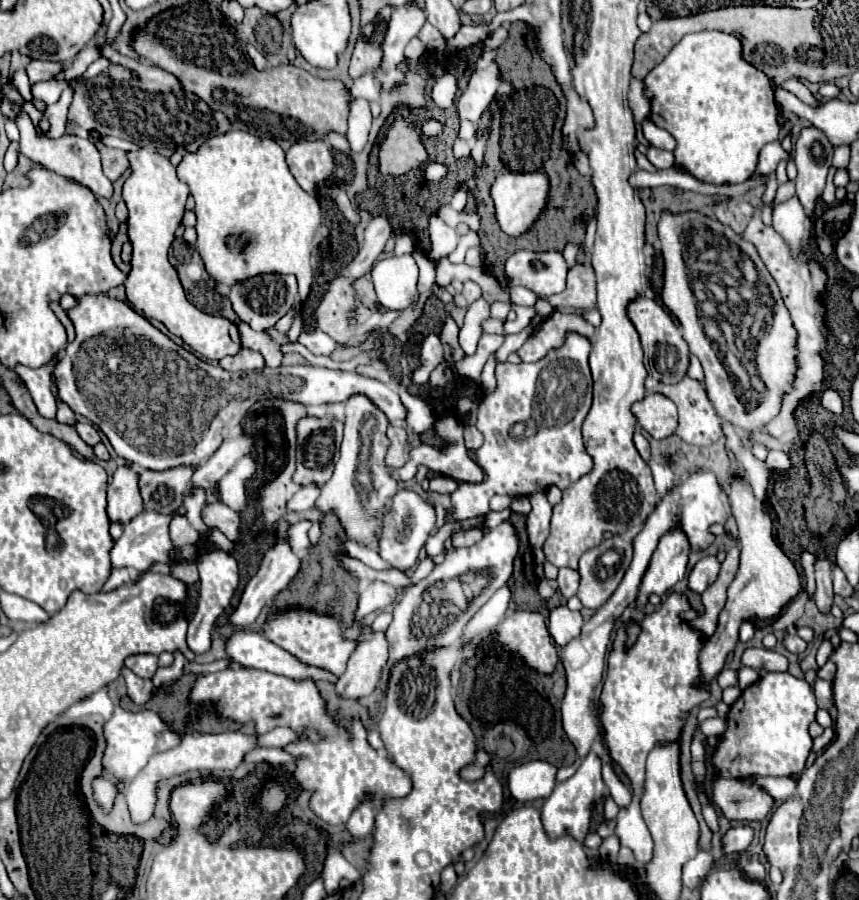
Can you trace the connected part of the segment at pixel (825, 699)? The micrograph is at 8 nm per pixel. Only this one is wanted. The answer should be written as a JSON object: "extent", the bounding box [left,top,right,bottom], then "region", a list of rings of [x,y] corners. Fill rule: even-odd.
{"extent":[813,677,833,710],"region":[[[816,677],[813,690],[819,708],[828,710],[833,706],[833,689],[831,682]]]}

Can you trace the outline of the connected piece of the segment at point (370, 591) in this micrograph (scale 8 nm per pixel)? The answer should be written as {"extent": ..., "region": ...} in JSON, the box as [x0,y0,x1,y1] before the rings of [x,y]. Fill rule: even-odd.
{"extent":[356,580,398,620],"region":[[[380,580],[368,584],[362,590],[362,594],[360,594],[358,610],[356,610],[356,620],[362,620],[364,616],[394,604],[396,598],[398,598],[398,590],[392,584],[386,584],[386,582],[380,582]]]}

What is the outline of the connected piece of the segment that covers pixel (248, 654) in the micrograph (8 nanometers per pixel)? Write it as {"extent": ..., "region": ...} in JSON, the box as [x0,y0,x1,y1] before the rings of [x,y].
{"extent":[224,630,338,680],"region":[[[234,630],[224,644],[224,650],[226,656],[240,666],[282,674],[294,680],[308,676],[312,676],[314,680],[338,680],[336,676],[320,668],[308,668],[306,664],[300,664],[292,654],[284,652],[280,646],[272,644],[260,632],[254,630]]]}

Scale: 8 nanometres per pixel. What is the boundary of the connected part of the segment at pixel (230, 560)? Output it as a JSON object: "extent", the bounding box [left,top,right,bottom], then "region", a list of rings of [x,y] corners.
{"extent":[188,550,238,654],"region":[[[212,550],[212,552],[202,554],[198,560],[198,570],[200,570],[200,600],[198,600],[196,614],[192,616],[190,626],[188,626],[188,646],[194,654],[202,654],[210,650],[212,626],[216,618],[224,612],[224,608],[230,604],[234,590],[238,588],[238,564],[234,556],[230,556],[228,552]]]}

